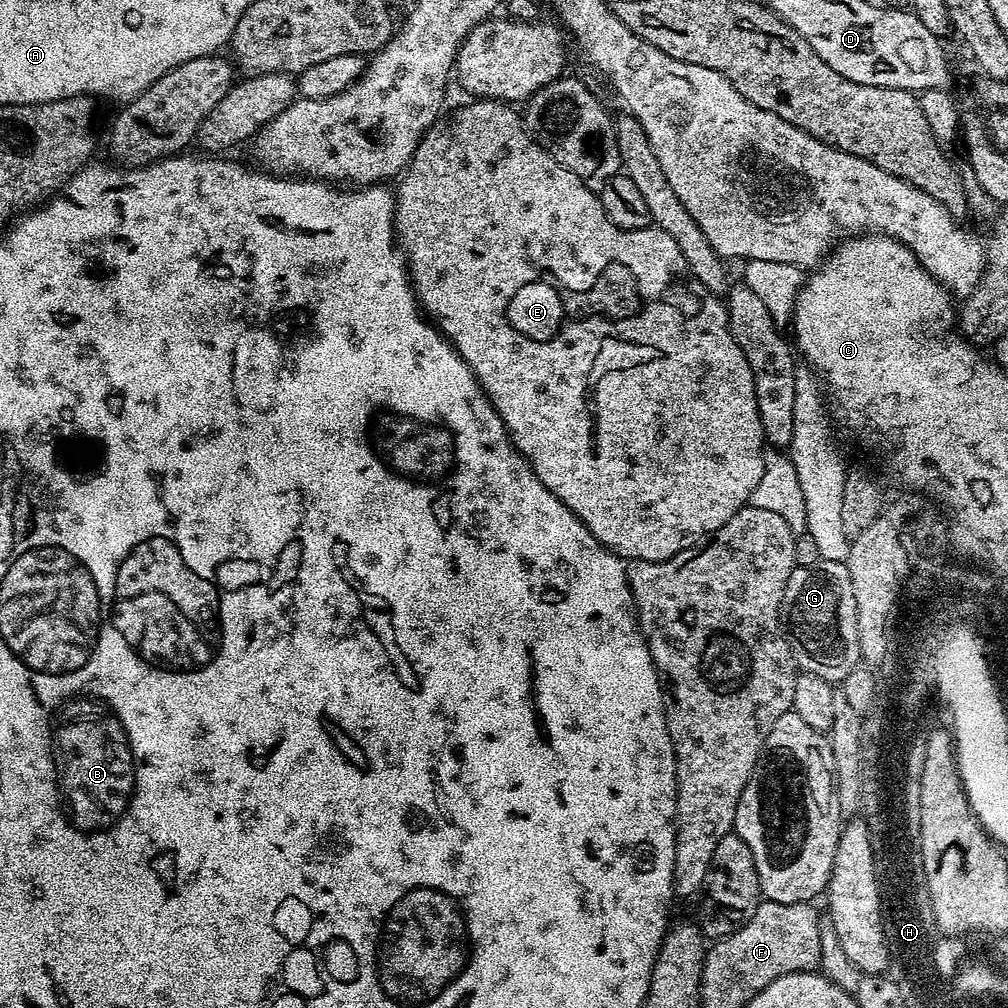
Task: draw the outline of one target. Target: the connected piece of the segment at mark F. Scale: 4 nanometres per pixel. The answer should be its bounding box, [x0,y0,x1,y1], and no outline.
[737,900,822,988]

